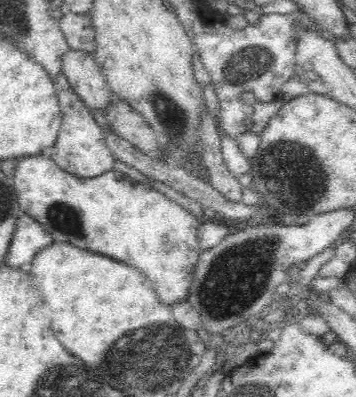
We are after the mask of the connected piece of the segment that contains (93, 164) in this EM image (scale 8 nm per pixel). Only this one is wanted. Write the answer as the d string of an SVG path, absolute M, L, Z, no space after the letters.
M58 88L56 93L62 113L62 126L57 143L43 156L53 160L66 173L79 178L93 179L114 170L115 159L101 134L101 128L89 112L89 107L73 89Z

